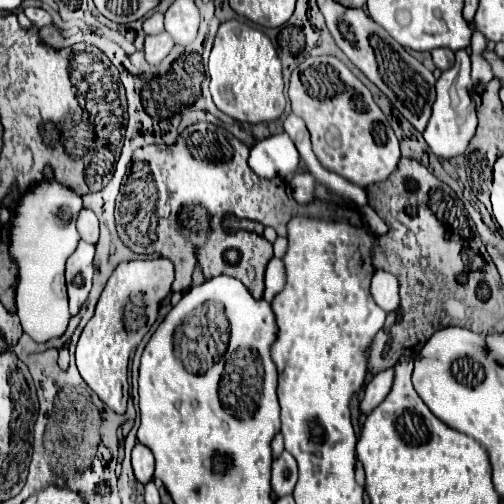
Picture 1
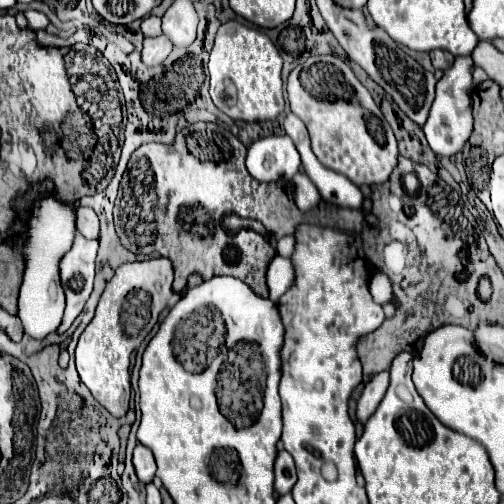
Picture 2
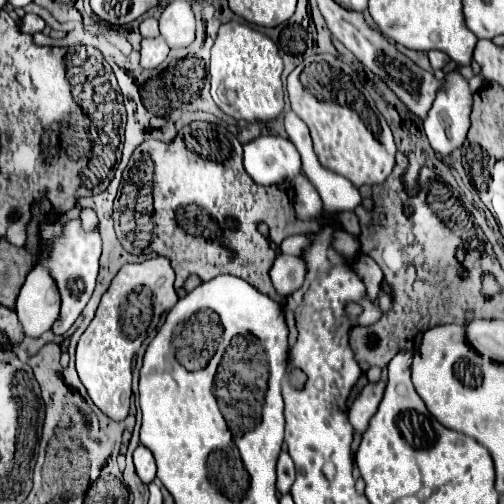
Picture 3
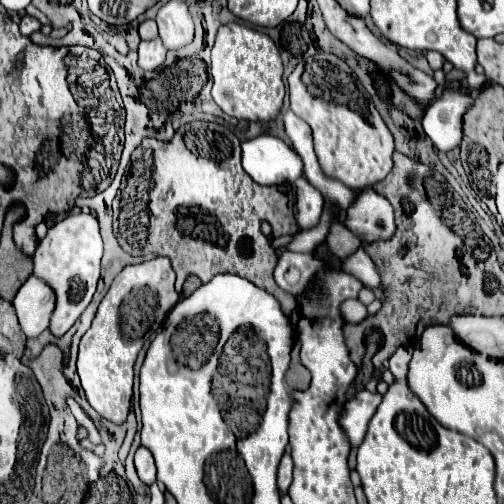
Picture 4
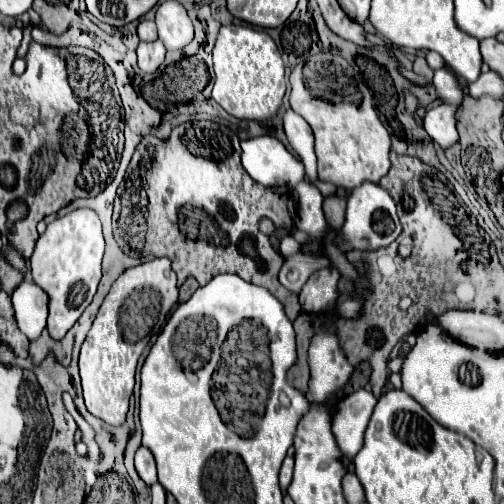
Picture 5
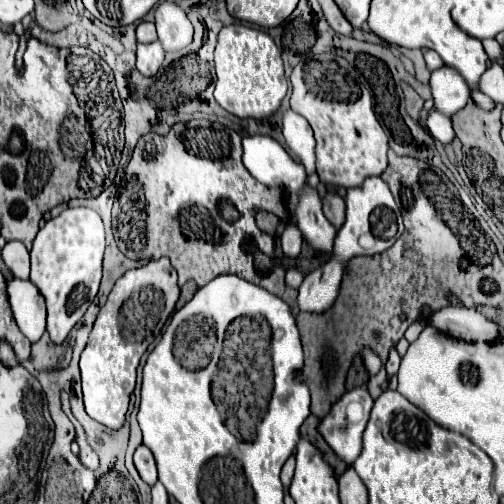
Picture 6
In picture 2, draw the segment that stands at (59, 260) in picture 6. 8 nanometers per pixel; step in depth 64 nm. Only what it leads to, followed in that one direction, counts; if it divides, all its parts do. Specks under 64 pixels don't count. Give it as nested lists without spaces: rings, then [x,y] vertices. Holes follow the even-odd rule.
[[[76,232],[72,250],[60,262],[60,278],[62,278],[62,288],[66,292],[66,312],[58,328],[58,334],[64,334],[70,328],[70,324],[82,312],[92,292],[96,250],[98,250],[98,240],[86,240],[80,232]]]

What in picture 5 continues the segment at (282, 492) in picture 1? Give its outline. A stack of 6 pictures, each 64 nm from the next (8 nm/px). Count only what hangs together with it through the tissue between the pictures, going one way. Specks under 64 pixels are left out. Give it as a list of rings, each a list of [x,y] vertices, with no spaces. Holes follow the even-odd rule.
[[[288,454],[282,462],[282,468],[280,468],[280,488],[286,490],[292,482],[292,466],[294,466],[294,458]]]

